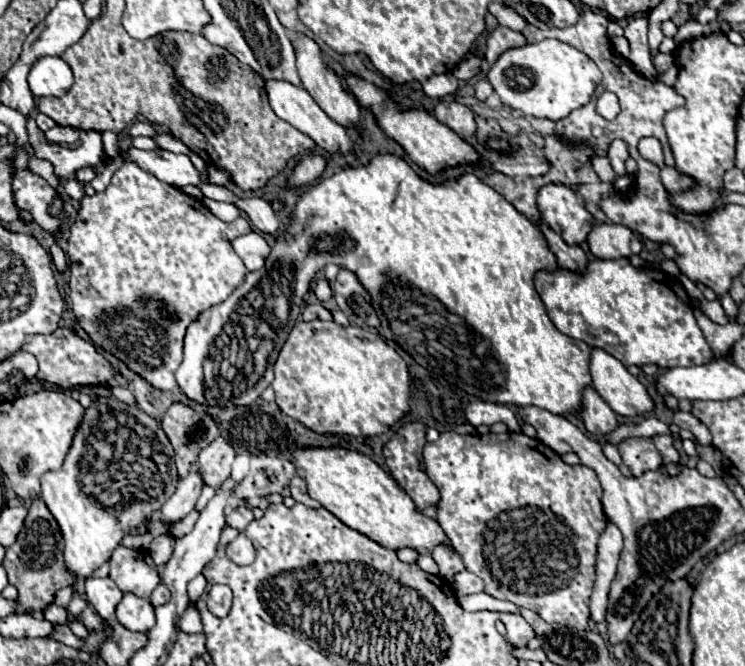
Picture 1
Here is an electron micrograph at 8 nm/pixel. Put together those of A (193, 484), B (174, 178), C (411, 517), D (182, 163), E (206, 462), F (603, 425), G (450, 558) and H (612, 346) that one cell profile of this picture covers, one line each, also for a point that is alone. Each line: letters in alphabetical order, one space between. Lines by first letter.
A
B D
C
E
F
G
H

